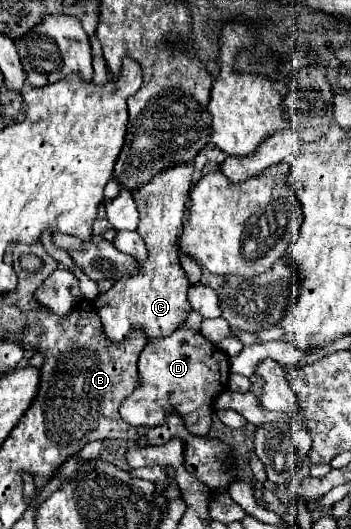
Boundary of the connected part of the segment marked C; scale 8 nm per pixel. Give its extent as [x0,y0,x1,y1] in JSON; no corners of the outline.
[94,166,192,342]

